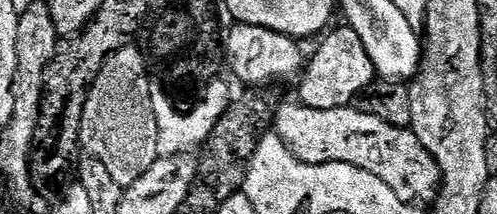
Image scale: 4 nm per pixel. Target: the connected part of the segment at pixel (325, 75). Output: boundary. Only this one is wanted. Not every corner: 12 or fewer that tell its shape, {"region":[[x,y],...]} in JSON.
{"region":[[349,26],[330,30],[300,76],[299,102],[350,106],[374,82]]}

